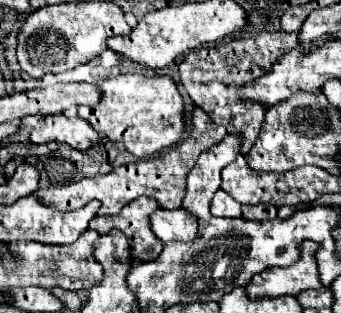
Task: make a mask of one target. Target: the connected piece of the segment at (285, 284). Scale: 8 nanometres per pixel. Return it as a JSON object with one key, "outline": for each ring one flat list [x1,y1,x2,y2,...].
{"outline":[[306,240,306,244,302,244,302,256,298,262,294,262,290,268,266,268,266,272,254,276,254,280,250,280,246,286,248,296,296,296,306,288,322,288,322,282,318,280,318,262,314,260,316,250,318,244,310,244,310,240]]}

